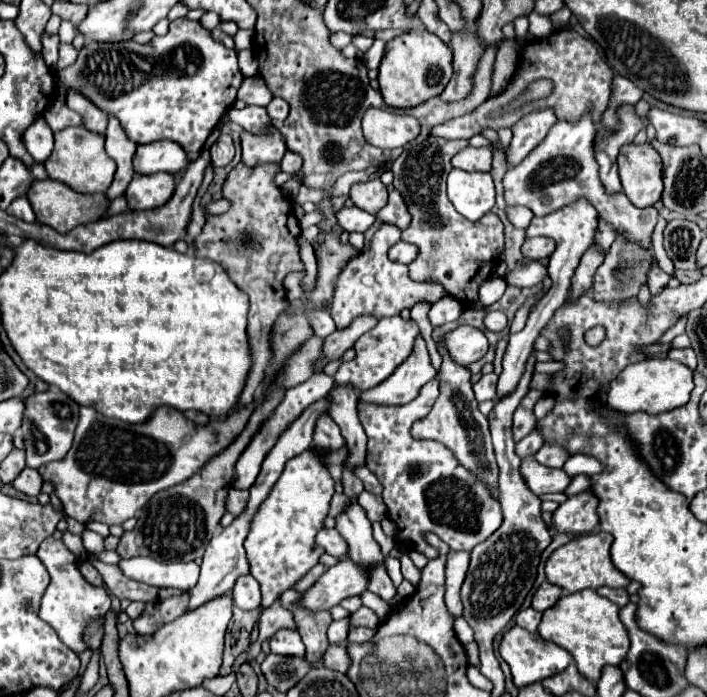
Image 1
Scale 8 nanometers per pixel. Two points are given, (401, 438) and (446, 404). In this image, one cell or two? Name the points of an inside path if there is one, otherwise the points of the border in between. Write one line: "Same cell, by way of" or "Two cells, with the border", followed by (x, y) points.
Two cells, with the border (436, 378), (440, 383), (439, 398), (435, 401), (431, 412), (426, 417), (413, 423), (410, 432), (416, 440), (438, 441), (449, 452)

